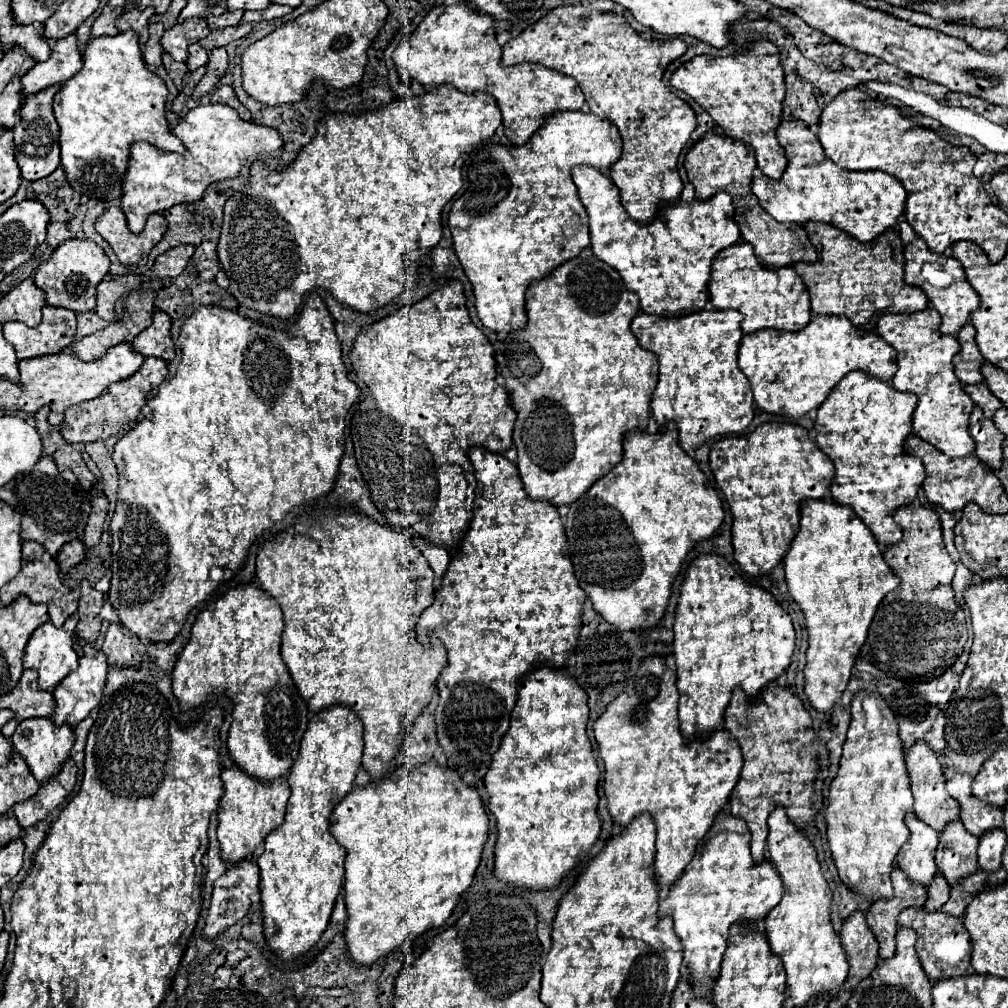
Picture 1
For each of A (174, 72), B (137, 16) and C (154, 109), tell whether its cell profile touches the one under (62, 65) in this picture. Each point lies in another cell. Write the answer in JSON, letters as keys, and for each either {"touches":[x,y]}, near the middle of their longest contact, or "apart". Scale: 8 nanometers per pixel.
{"A":"apart","B":"apart","C":{"touches":[78,71]}}

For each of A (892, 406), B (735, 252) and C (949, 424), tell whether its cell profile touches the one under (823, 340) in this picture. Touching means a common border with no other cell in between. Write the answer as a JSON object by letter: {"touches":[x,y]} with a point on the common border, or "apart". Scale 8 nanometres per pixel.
{"A":{"touches":[846,375]},"B":{"touches":[780,329]},"C":{"touches":[893,347]}}

